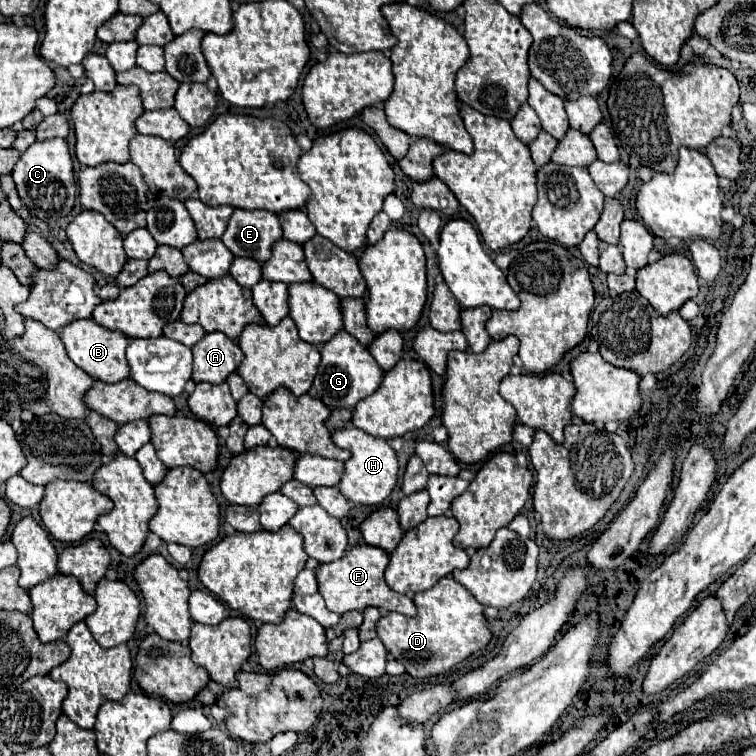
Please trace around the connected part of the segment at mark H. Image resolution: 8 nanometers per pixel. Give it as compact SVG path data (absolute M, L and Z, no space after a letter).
M345 426L345 428L337 428L331 432L331 438L333 442L339 446L339 448L345 448L351 452L351 458L345 462L345 470L343 470L343 476L337 484L339 492L351 500L353 504L367 504L367 506L379 506L387 496L389 492L393 490L393 486L397 484L397 456L395 452L389 448L387 440L381 440L381 438L375 438L375 436L369 436L365 434L363 430L355 428L355 426Z

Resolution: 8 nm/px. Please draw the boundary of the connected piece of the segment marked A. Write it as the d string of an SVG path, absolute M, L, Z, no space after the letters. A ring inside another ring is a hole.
M221 332L205 334L193 348L193 382L225 382L243 360L239 346Z

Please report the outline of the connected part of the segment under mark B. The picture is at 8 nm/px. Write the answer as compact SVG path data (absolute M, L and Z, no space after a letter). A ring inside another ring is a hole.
M91 318L89 320L75 320L73 324L67 324L61 330L61 340L67 348L69 358L83 368L91 378L99 378L103 382L119 382L129 378L129 366L125 360L125 346L129 338L121 334L119 330L107 330L103 326L97 326Z

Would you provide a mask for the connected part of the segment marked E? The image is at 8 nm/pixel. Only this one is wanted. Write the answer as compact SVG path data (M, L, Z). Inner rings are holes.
M237 208L221 240L235 256L265 262L271 256L271 244L281 236L283 232L275 212L241 212Z

